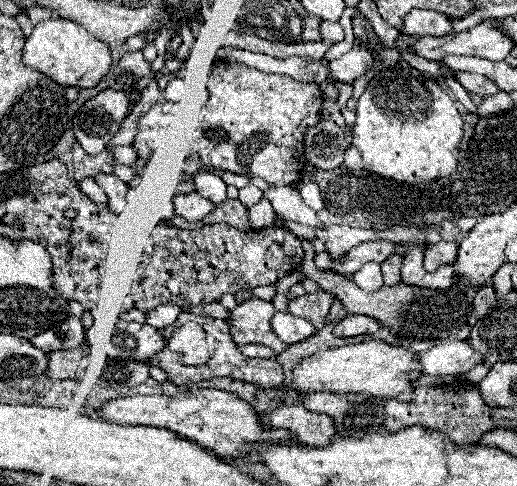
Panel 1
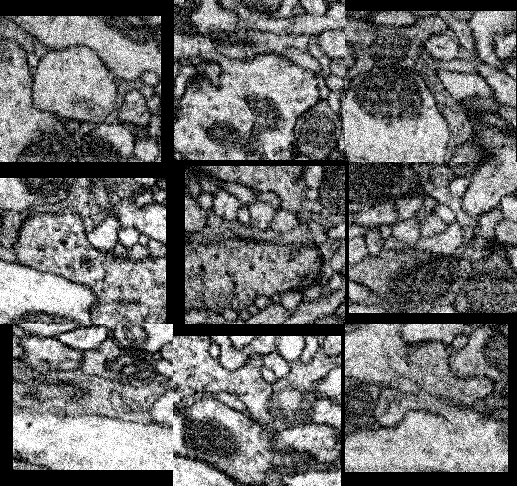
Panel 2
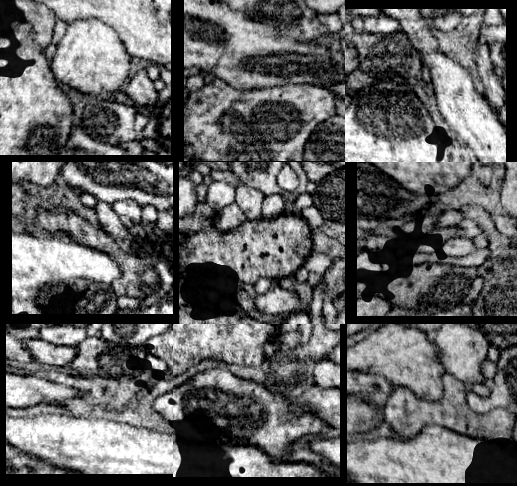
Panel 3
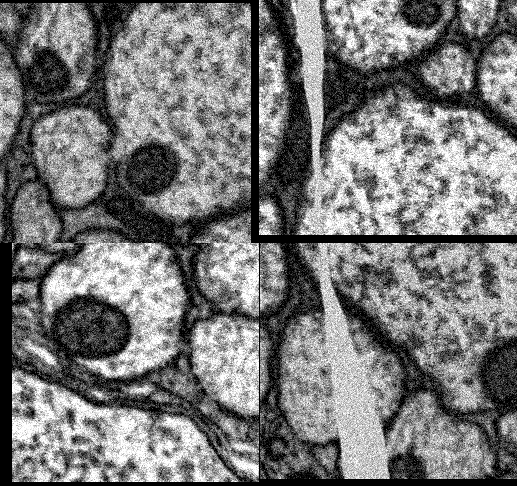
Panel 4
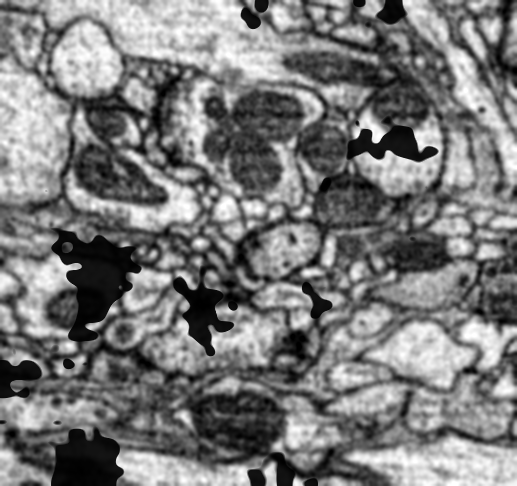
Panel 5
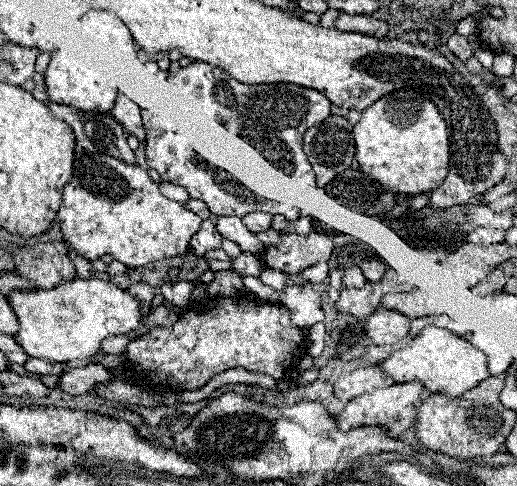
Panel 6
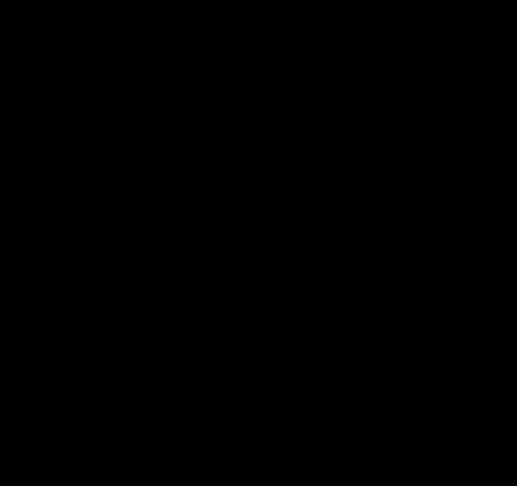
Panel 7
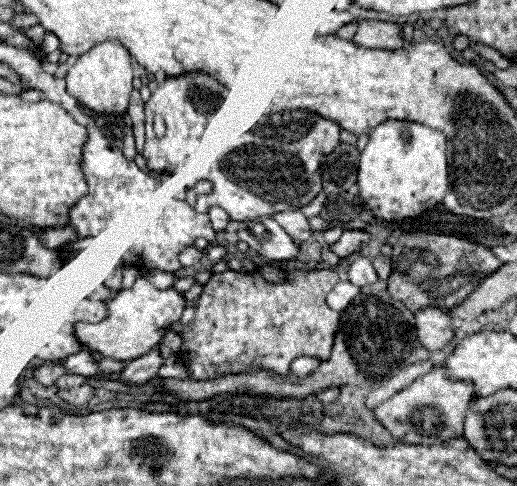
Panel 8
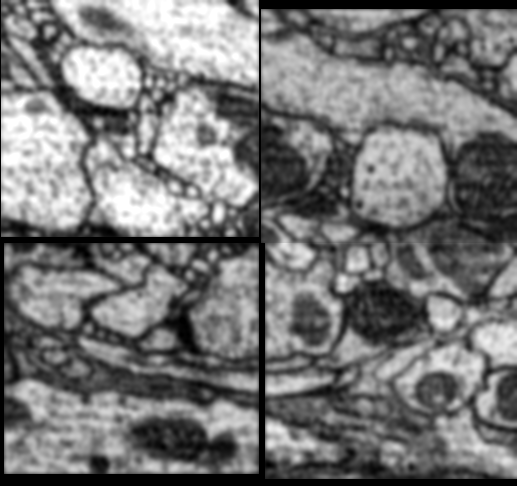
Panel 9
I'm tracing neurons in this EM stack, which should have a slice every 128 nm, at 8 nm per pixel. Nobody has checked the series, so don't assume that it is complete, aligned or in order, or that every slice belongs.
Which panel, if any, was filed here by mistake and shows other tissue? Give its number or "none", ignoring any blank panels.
4

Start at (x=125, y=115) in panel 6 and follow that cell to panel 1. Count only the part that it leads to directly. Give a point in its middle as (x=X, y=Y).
(x=133, y=72)

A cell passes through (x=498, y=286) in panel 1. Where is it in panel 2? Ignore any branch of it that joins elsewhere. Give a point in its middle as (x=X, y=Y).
(x=487, y=223)

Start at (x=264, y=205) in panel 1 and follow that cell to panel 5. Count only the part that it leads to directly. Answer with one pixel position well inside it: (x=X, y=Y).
(x=278, y=213)

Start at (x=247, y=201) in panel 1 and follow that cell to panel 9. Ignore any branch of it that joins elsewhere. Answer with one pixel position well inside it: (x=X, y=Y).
(x=302, y=228)

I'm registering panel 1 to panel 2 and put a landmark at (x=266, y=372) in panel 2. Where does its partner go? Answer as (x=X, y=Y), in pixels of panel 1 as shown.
(x=280, y=356)

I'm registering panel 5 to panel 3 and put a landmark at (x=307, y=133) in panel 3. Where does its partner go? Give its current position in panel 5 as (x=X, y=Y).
(x=300, y=136)

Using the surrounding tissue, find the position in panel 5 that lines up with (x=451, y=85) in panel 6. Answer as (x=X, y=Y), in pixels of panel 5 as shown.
(x=443, y=95)

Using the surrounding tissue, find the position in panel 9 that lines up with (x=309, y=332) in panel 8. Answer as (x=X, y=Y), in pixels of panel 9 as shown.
(x=305, y=321)

